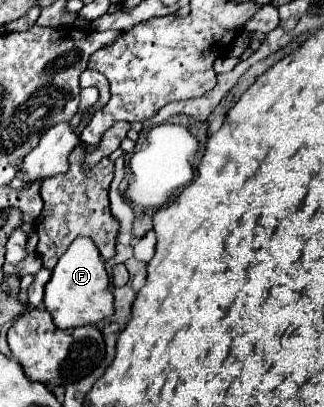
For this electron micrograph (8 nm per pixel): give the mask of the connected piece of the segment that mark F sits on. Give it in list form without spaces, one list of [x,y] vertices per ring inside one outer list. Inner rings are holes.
[[[79,237],[63,253],[45,287],[43,305],[51,313],[59,329],[95,325],[97,321],[113,313],[113,293],[109,291],[109,277],[103,267],[103,259],[91,239]]]

